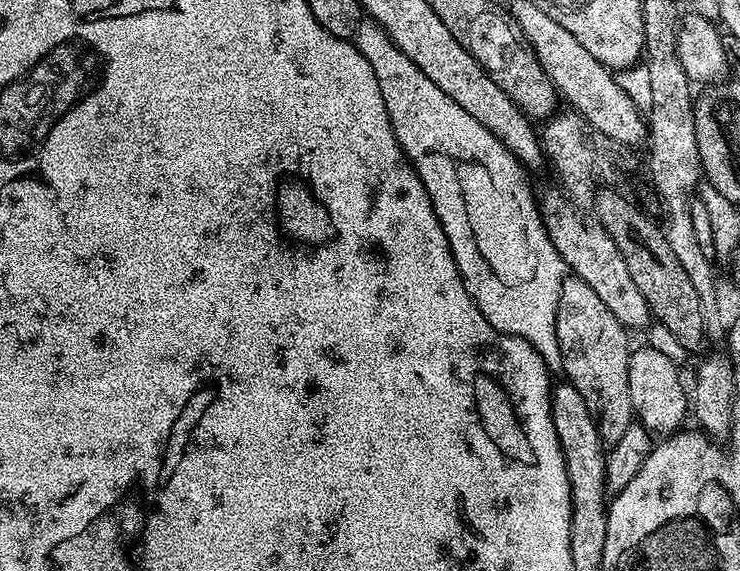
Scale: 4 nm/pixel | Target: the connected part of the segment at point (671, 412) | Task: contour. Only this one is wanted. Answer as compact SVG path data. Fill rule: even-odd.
M640 348L633 351L630 355L630 366L628 367L630 374L630 398L632 399L632 411L635 419L649 433L657 434L656 432L664 432L660 434L672 434L681 427L680 424L684 420L684 415L687 417L690 412L690 396L686 391L686 384L680 381L680 372L676 369L676 364L664 352L659 352L656 348Z

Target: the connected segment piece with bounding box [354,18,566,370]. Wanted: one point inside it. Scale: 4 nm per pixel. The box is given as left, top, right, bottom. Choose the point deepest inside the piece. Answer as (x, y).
(482, 200)

